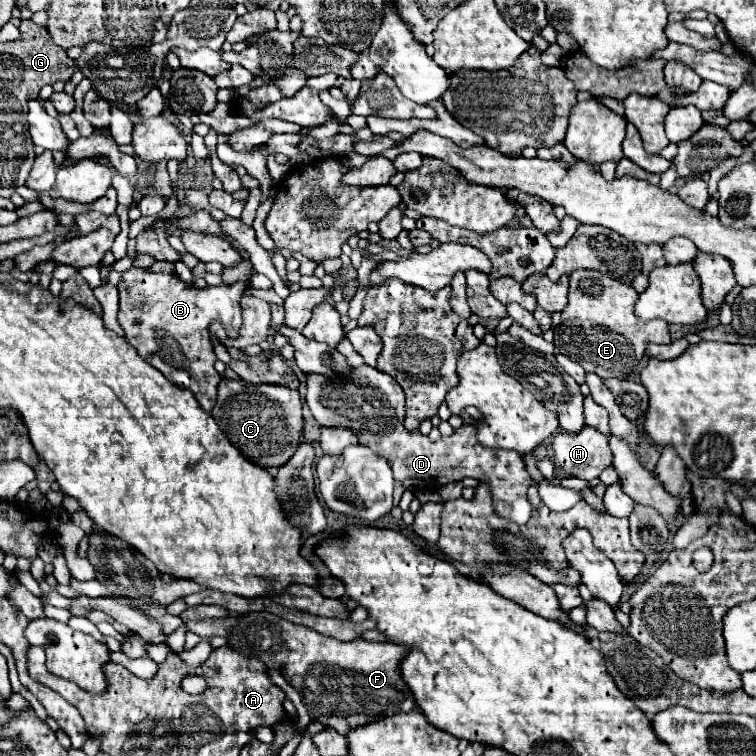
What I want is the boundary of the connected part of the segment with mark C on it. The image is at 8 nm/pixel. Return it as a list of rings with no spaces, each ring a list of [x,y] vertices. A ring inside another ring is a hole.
[[[223,378],[219,382],[217,404],[211,414],[215,422],[221,424],[219,428],[229,438],[229,442],[241,454],[245,454],[247,460],[263,468],[285,464],[301,444],[303,414],[297,390],[273,384],[253,386],[243,382],[241,378]]]

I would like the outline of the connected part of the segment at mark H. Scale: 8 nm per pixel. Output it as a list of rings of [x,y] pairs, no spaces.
[[[585,426],[583,432],[577,434],[557,432],[551,440],[553,464],[567,476],[593,480],[611,466],[611,450],[607,448],[607,442],[609,438],[591,426]]]

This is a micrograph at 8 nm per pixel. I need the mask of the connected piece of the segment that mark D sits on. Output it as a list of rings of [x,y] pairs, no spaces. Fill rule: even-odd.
[[[367,366],[367,378],[359,378],[359,370],[361,368],[353,368],[349,376],[345,374],[333,380],[323,376],[307,376],[307,404],[313,418],[321,426],[347,428],[355,432],[359,444],[371,448],[389,462],[395,480],[399,480],[405,488],[443,486],[465,476],[487,482],[493,492],[495,512],[517,524],[527,524],[533,510],[527,500],[527,488],[533,484],[533,480],[527,474],[519,452],[481,446],[473,424],[463,424],[449,438],[441,438],[437,442],[431,442],[421,432],[407,432],[403,428],[405,394],[397,380],[371,366]]]

